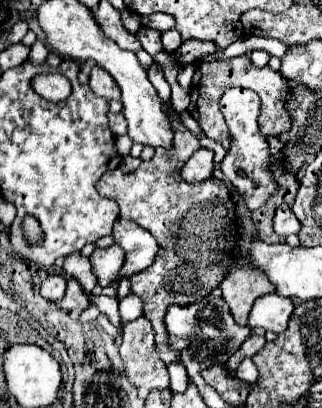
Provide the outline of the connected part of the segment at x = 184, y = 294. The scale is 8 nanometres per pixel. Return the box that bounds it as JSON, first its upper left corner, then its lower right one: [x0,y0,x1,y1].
[96,110,235,364]

